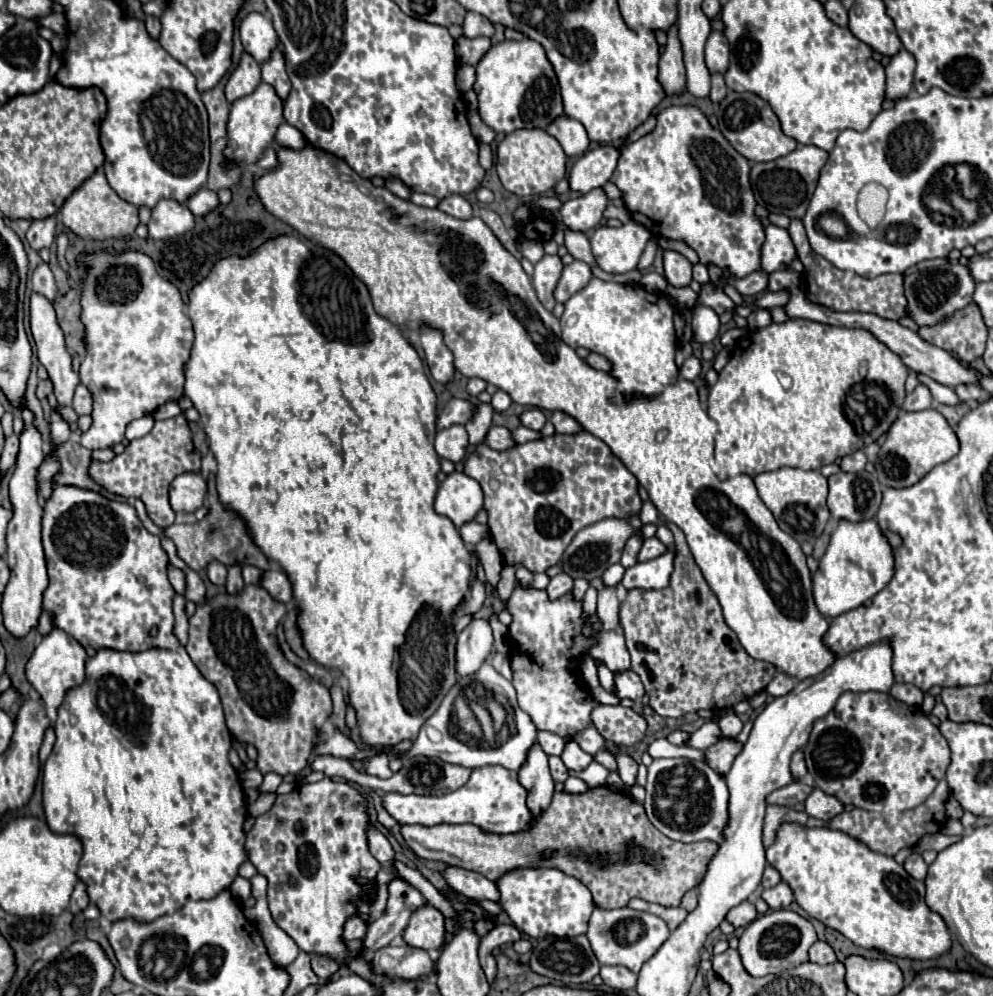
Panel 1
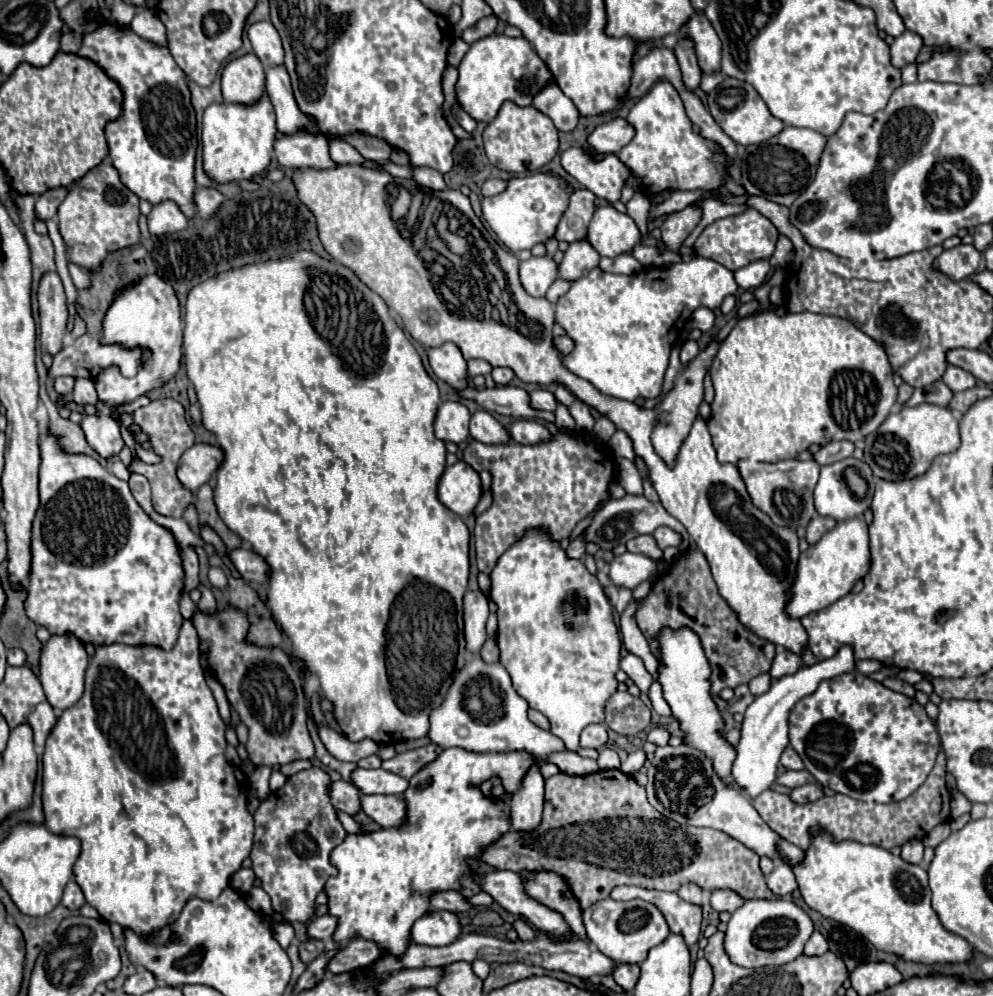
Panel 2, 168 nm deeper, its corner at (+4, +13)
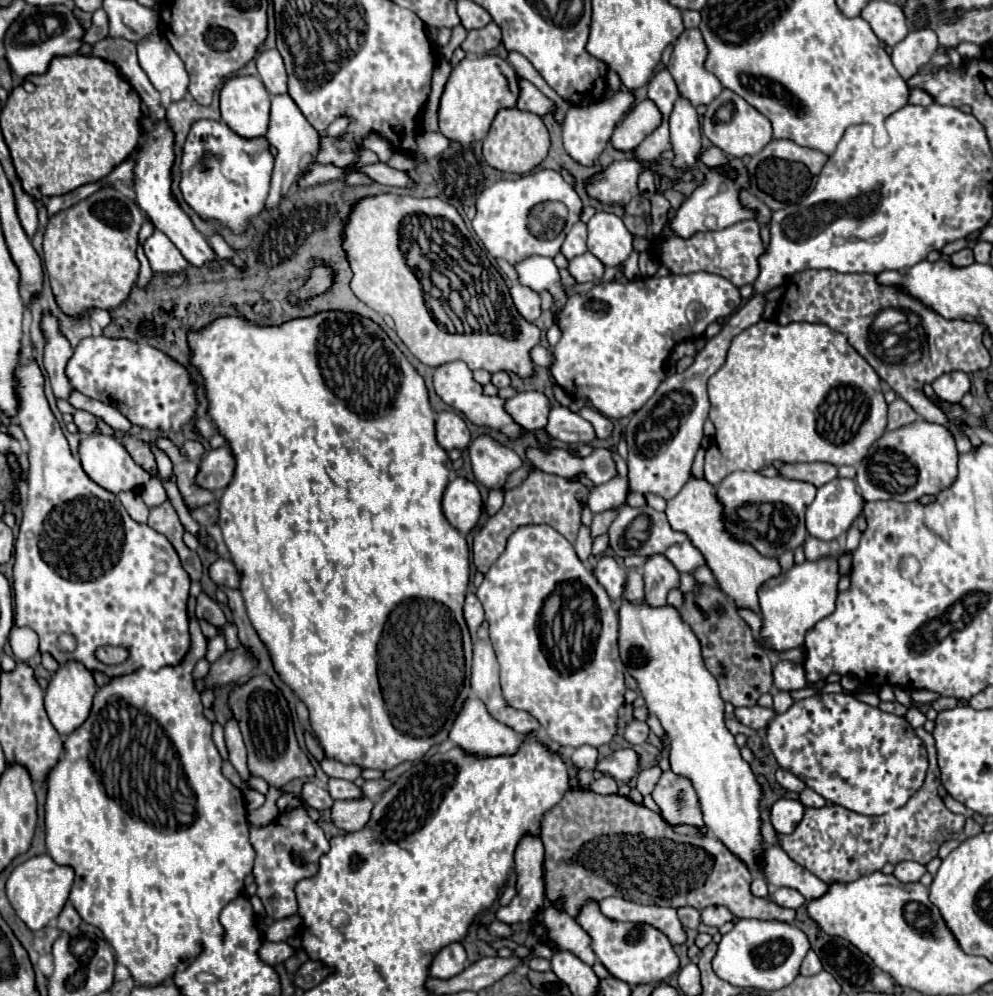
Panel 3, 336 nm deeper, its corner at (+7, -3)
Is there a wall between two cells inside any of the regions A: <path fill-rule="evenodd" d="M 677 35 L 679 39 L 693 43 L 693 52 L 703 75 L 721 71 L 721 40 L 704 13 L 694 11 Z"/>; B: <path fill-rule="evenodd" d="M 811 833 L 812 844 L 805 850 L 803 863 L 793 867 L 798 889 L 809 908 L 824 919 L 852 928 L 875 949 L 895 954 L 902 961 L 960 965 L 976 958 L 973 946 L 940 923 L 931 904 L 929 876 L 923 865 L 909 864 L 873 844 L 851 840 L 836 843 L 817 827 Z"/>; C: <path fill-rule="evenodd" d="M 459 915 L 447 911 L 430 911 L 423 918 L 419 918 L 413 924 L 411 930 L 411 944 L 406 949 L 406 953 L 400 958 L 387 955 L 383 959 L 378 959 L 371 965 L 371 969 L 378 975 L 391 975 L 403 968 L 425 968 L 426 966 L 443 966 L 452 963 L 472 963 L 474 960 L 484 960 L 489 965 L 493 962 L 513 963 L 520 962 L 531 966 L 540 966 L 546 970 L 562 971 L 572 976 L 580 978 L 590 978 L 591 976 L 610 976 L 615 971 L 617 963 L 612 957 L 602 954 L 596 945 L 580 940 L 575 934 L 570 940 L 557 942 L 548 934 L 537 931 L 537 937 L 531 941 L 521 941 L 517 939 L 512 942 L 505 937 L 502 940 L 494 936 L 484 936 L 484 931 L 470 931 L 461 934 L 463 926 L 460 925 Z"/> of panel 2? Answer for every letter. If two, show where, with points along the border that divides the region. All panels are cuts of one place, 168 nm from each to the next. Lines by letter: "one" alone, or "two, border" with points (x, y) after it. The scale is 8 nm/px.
A: one
B: one
C: two, border (462, 934), (454, 941), (443, 946), (411, 943)

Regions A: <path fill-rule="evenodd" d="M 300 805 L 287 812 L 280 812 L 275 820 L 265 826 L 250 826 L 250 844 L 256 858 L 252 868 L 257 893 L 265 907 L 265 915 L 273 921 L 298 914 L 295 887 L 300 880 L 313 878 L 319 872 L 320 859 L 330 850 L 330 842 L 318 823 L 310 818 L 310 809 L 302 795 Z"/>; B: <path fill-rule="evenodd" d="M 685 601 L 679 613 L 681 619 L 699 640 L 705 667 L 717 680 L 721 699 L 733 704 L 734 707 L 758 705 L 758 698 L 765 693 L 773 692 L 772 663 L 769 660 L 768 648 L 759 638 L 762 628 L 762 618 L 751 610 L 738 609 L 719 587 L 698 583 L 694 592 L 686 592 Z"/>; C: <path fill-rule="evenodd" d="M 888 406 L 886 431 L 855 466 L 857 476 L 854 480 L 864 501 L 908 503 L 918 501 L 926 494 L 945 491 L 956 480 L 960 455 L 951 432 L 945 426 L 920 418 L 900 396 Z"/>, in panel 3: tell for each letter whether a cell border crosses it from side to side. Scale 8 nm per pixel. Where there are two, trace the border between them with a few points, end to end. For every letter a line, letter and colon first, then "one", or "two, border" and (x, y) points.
A: one
B: two, border (738, 609), (738, 615), (758, 638)
C: two, border (921, 418), (903, 426), (886, 431)

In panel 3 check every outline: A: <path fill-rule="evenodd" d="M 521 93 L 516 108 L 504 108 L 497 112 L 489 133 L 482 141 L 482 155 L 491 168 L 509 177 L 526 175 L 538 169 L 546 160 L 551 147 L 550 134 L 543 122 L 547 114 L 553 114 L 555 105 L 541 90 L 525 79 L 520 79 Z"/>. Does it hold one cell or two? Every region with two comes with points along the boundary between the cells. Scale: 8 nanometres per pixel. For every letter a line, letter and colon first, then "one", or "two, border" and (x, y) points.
A: two, border (516, 107), (523, 111), (530, 111), (542, 119)

